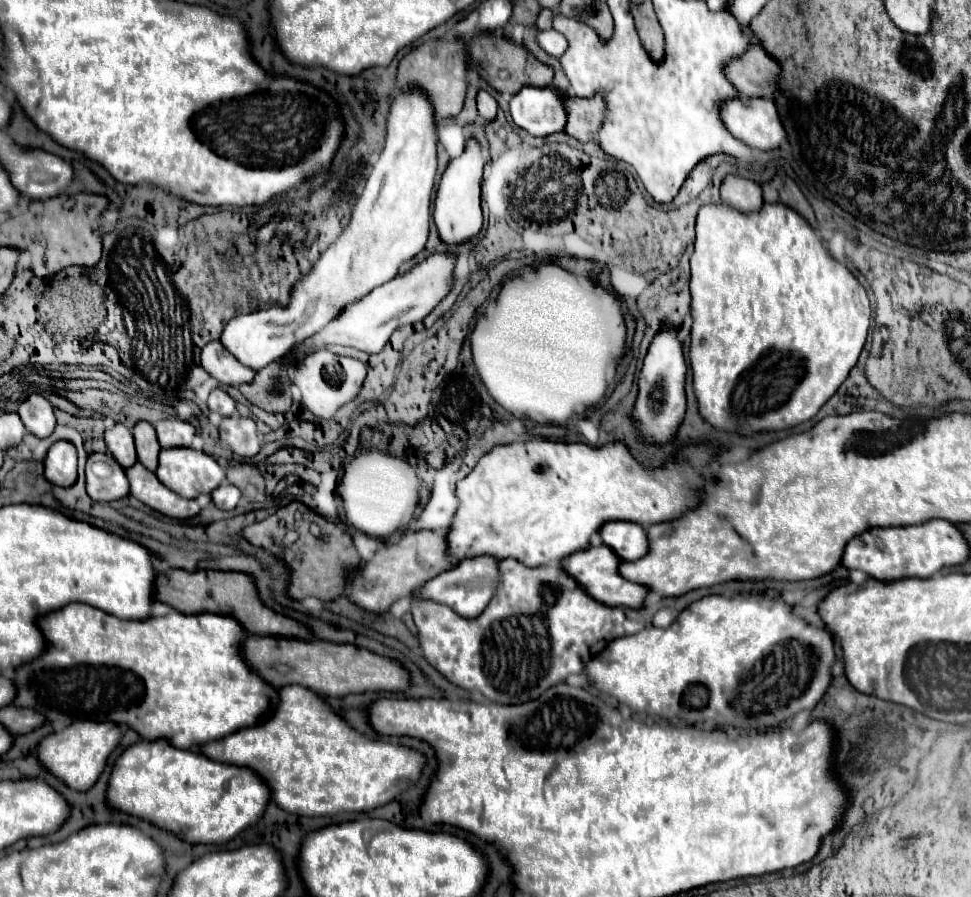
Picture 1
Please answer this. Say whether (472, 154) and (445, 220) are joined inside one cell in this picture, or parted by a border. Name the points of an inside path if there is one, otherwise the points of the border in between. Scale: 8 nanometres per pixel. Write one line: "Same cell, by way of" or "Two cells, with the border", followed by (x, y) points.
Same cell, by way of (460, 187)

